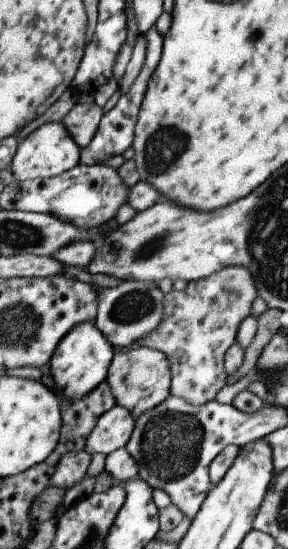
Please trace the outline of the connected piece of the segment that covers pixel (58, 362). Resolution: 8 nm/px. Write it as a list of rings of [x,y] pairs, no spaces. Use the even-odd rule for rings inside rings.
[[[93,322],[74,325],[57,344],[53,355],[49,358],[49,375],[54,389],[51,389],[59,400],[81,400],[92,389],[104,381],[107,368],[113,357],[113,347],[99,333]]]

